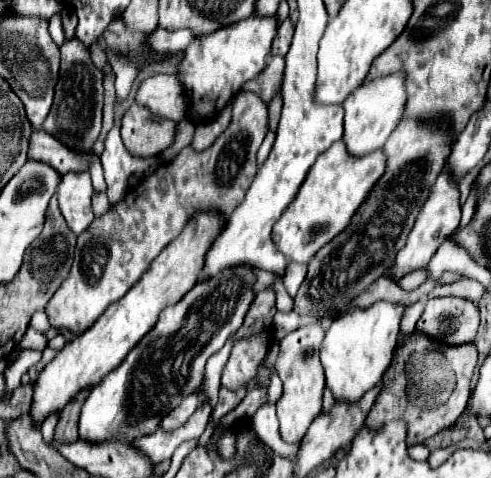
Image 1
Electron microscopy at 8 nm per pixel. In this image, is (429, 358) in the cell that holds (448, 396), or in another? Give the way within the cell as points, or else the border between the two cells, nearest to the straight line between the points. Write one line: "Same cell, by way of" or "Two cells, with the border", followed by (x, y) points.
Same cell, by way of (430, 383)

